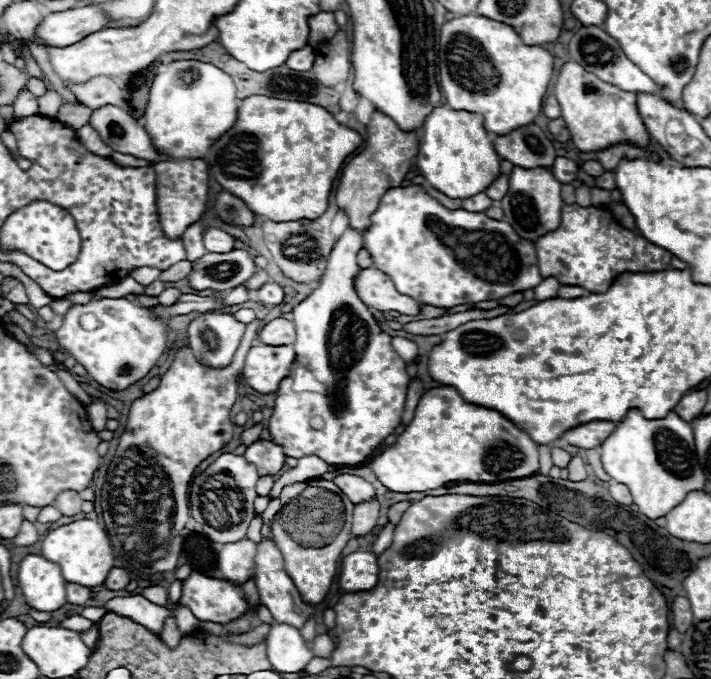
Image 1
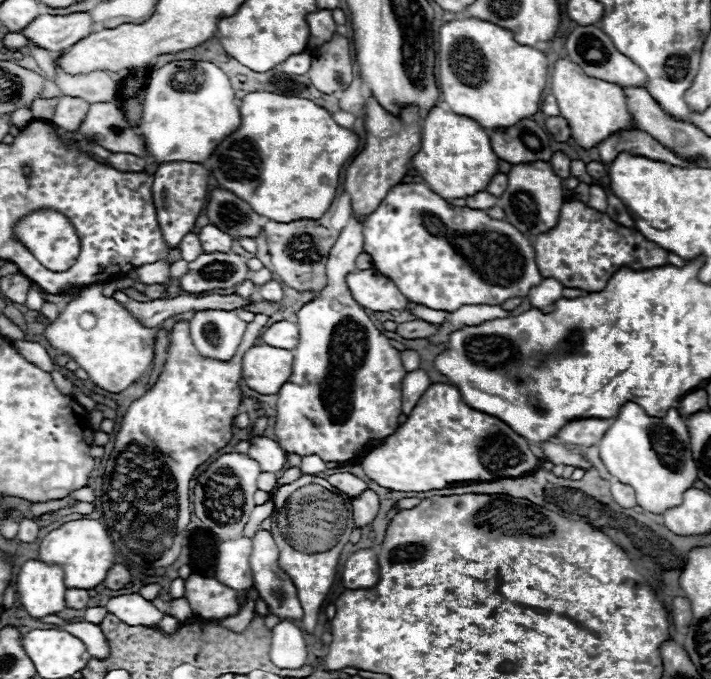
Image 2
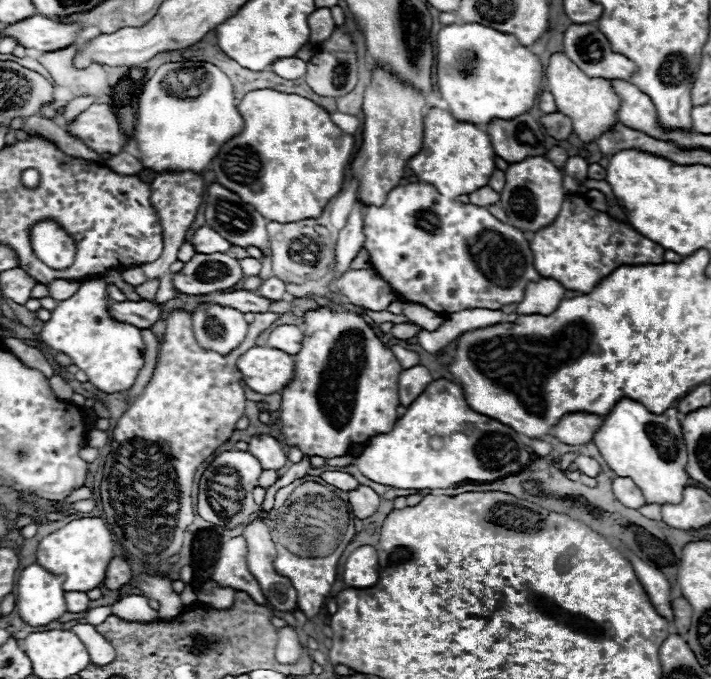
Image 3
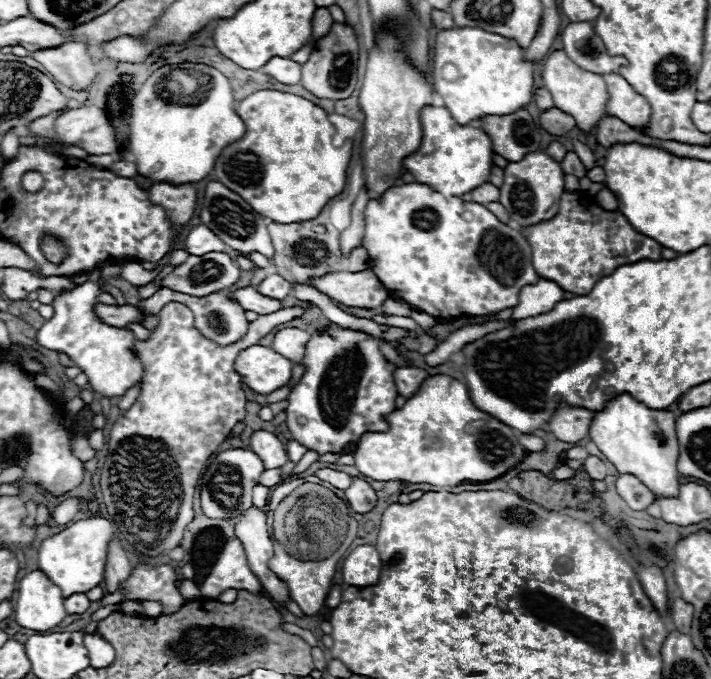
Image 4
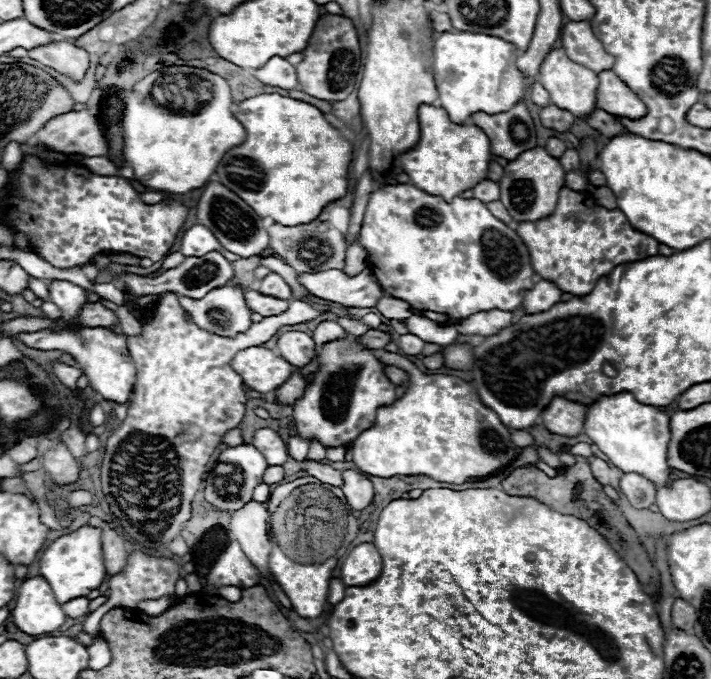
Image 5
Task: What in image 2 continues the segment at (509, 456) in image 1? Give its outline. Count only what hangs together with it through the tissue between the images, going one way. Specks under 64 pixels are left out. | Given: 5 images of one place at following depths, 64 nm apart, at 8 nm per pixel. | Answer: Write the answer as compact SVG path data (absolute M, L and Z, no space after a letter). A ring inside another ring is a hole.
M436 382L428 386L428 390L420 396L414 410L408 414L406 422L396 428L394 434L382 438L362 460L360 466L364 468L364 474L372 478L376 484L400 490L400 492L426 492L426 490L438 490L446 488L454 482L492 482L498 478L514 478L518 474L526 474L526 470L534 470L538 466L538 458L532 454L526 438L518 436L508 424L502 420L478 412L470 408L456 386Z

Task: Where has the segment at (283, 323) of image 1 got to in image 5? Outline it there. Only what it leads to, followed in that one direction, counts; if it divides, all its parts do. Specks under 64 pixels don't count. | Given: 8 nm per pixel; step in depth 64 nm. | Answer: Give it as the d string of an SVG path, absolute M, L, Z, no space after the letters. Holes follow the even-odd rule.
M286 332L278 338L276 354L286 358L294 368L304 368L314 358L314 340L304 332Z

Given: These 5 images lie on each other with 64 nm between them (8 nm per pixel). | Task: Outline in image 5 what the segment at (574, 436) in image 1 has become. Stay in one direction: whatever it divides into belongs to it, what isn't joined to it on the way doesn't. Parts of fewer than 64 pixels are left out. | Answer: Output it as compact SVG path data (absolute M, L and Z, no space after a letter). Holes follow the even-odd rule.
M556 396L544 408L542 422L550 432L572 438L572 436L582 434L584 414L586 414L584 408L586 406L582 406L580 402L572 402L572 400L566 400L562 396Z

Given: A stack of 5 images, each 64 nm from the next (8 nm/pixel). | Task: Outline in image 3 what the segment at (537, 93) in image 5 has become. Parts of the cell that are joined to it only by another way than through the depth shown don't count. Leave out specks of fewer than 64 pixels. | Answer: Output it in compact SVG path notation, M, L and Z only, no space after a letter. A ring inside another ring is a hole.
M548 90L540 92L538 96L538 108L544 112L544 114L550 114L550 112L556 112L556 104L554 104L554 98Z

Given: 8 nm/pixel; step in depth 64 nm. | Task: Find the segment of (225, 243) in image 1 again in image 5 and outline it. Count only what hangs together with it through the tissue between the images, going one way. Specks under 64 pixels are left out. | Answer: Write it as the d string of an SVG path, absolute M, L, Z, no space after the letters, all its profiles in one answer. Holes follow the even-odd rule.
M196 224L192 228L188 228L182 234L182 242L180 242L180 252L188 258L188 256L204 256L212 250L222 250L220 242L214 238L214 234L210 234L210 230L206 230L206 226Z

